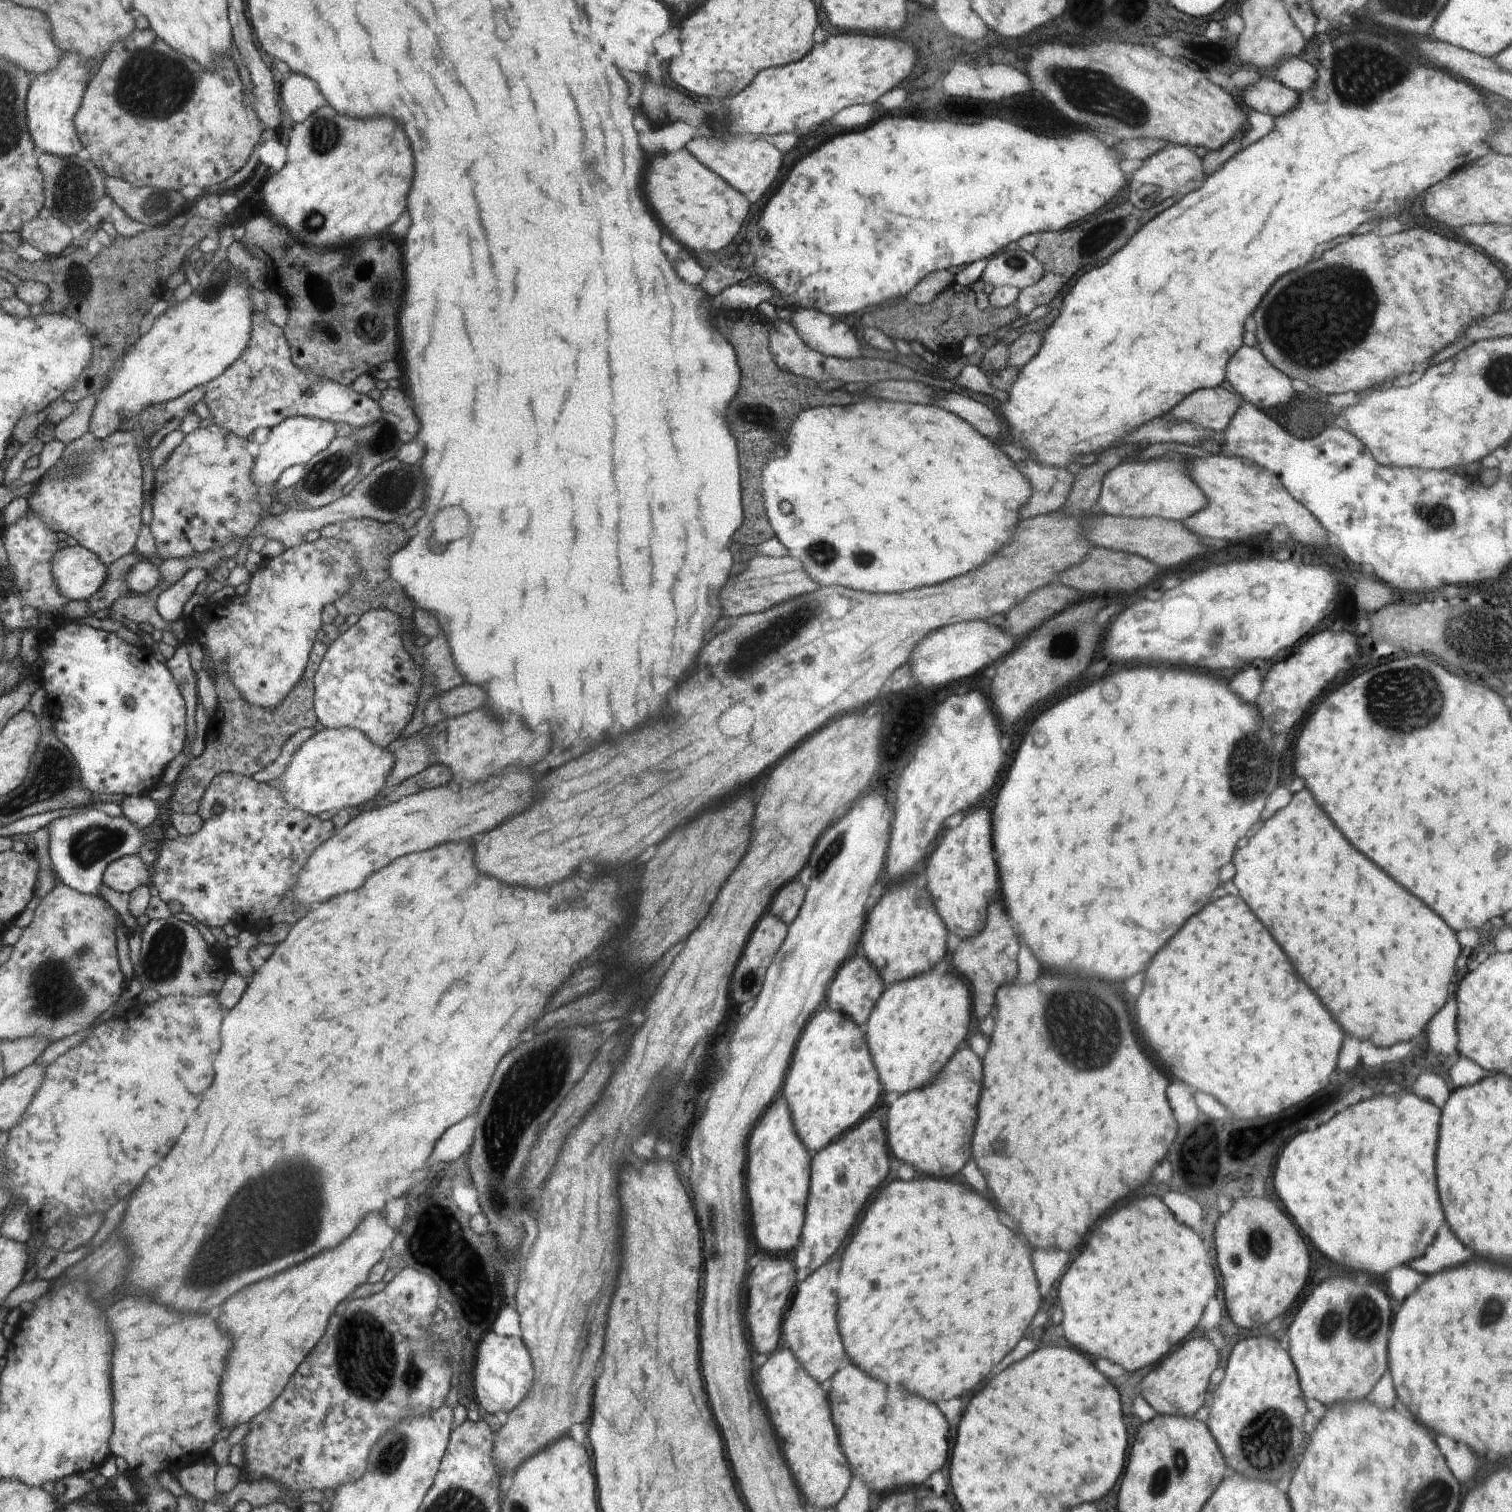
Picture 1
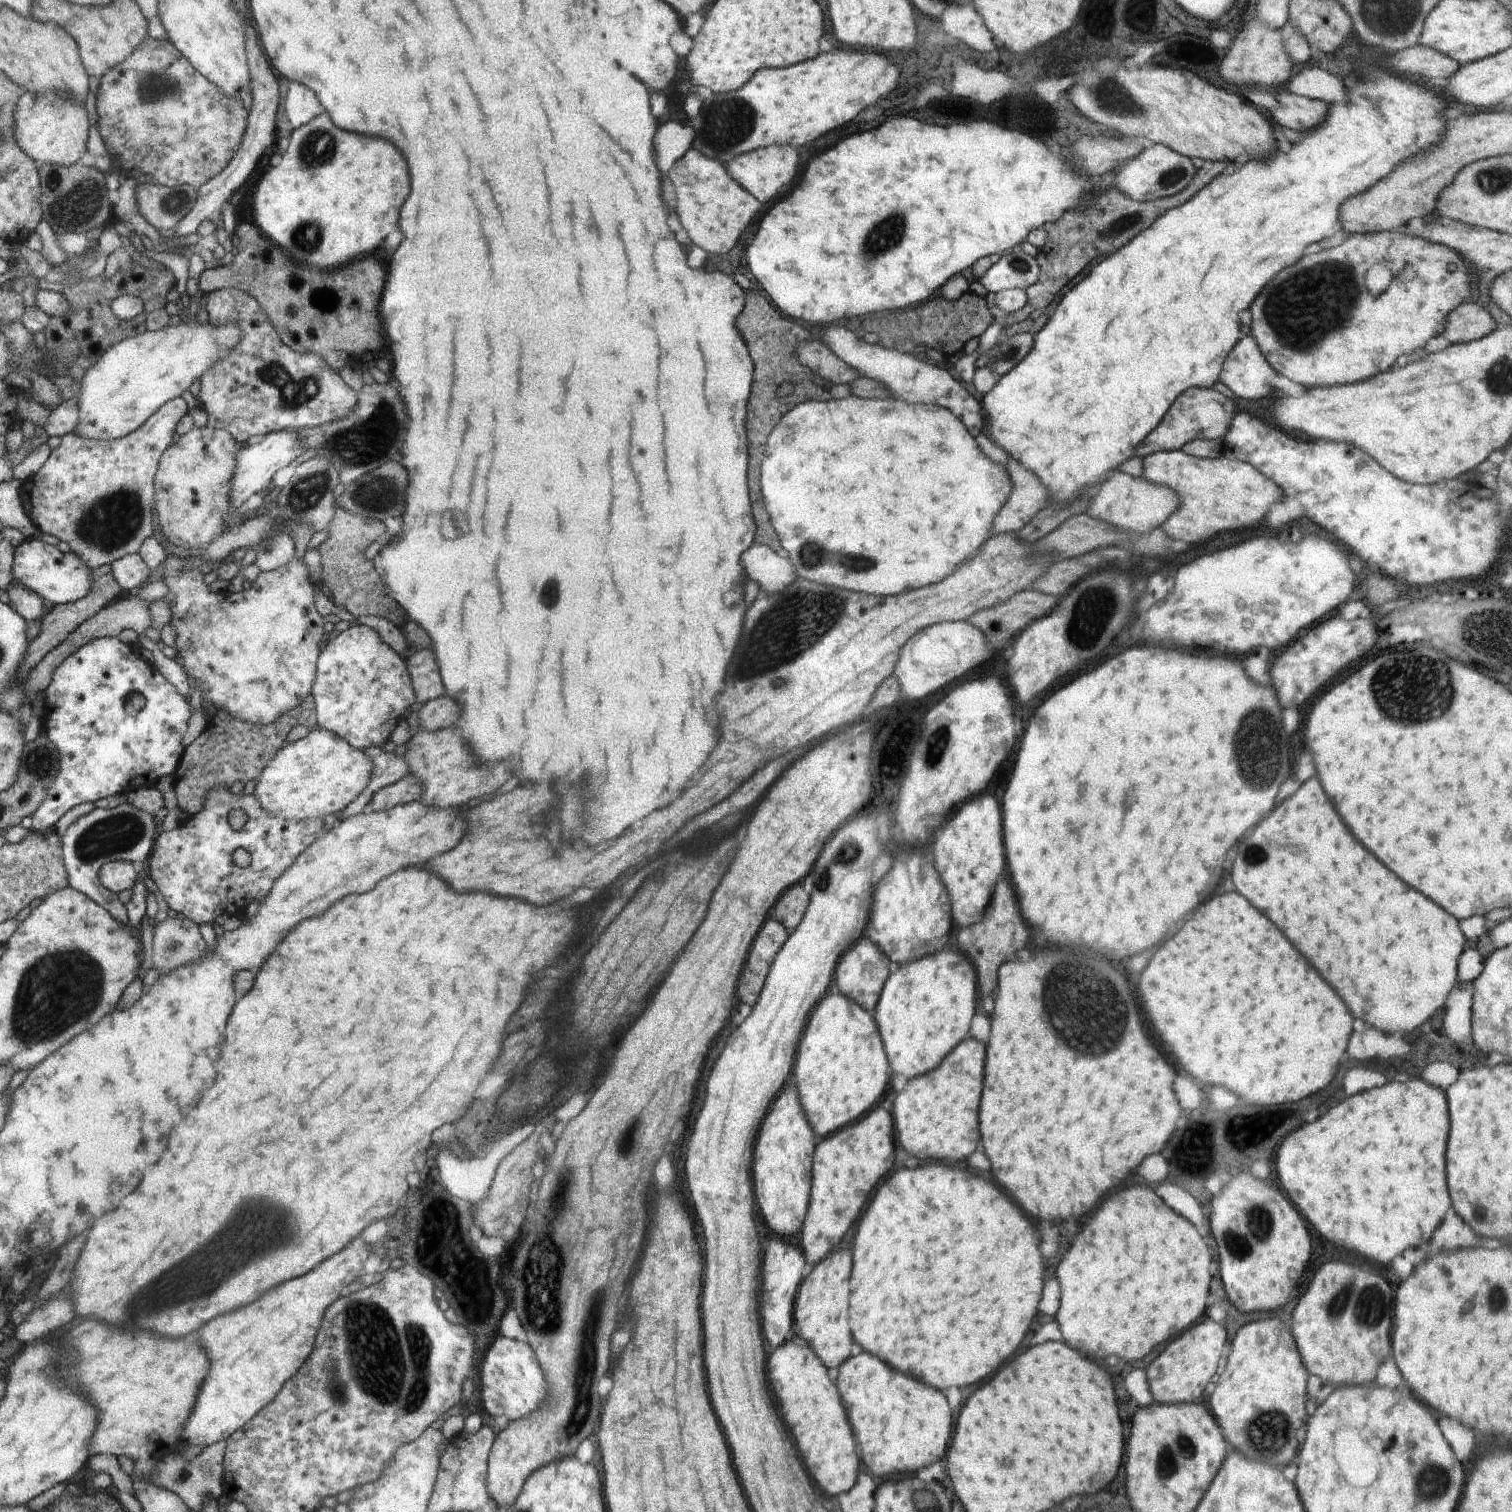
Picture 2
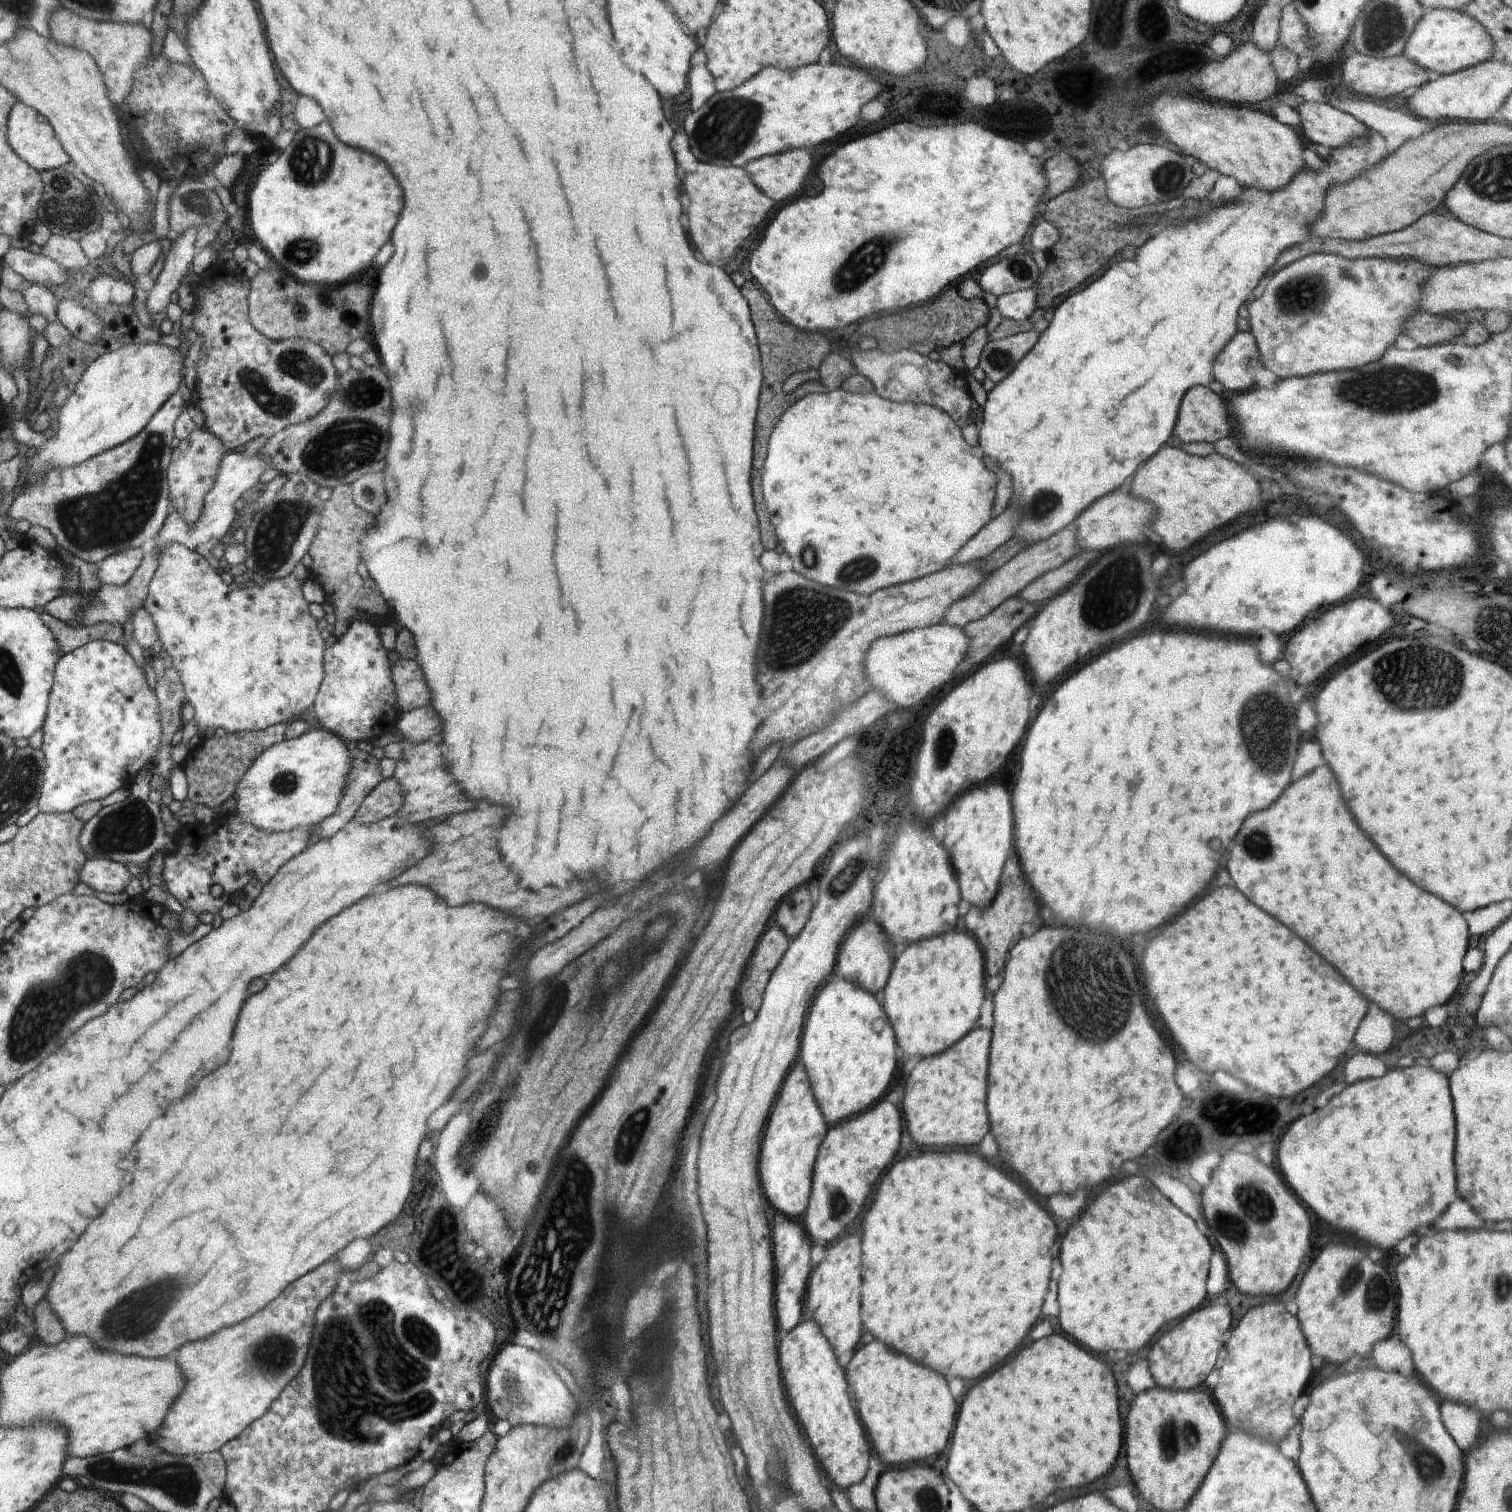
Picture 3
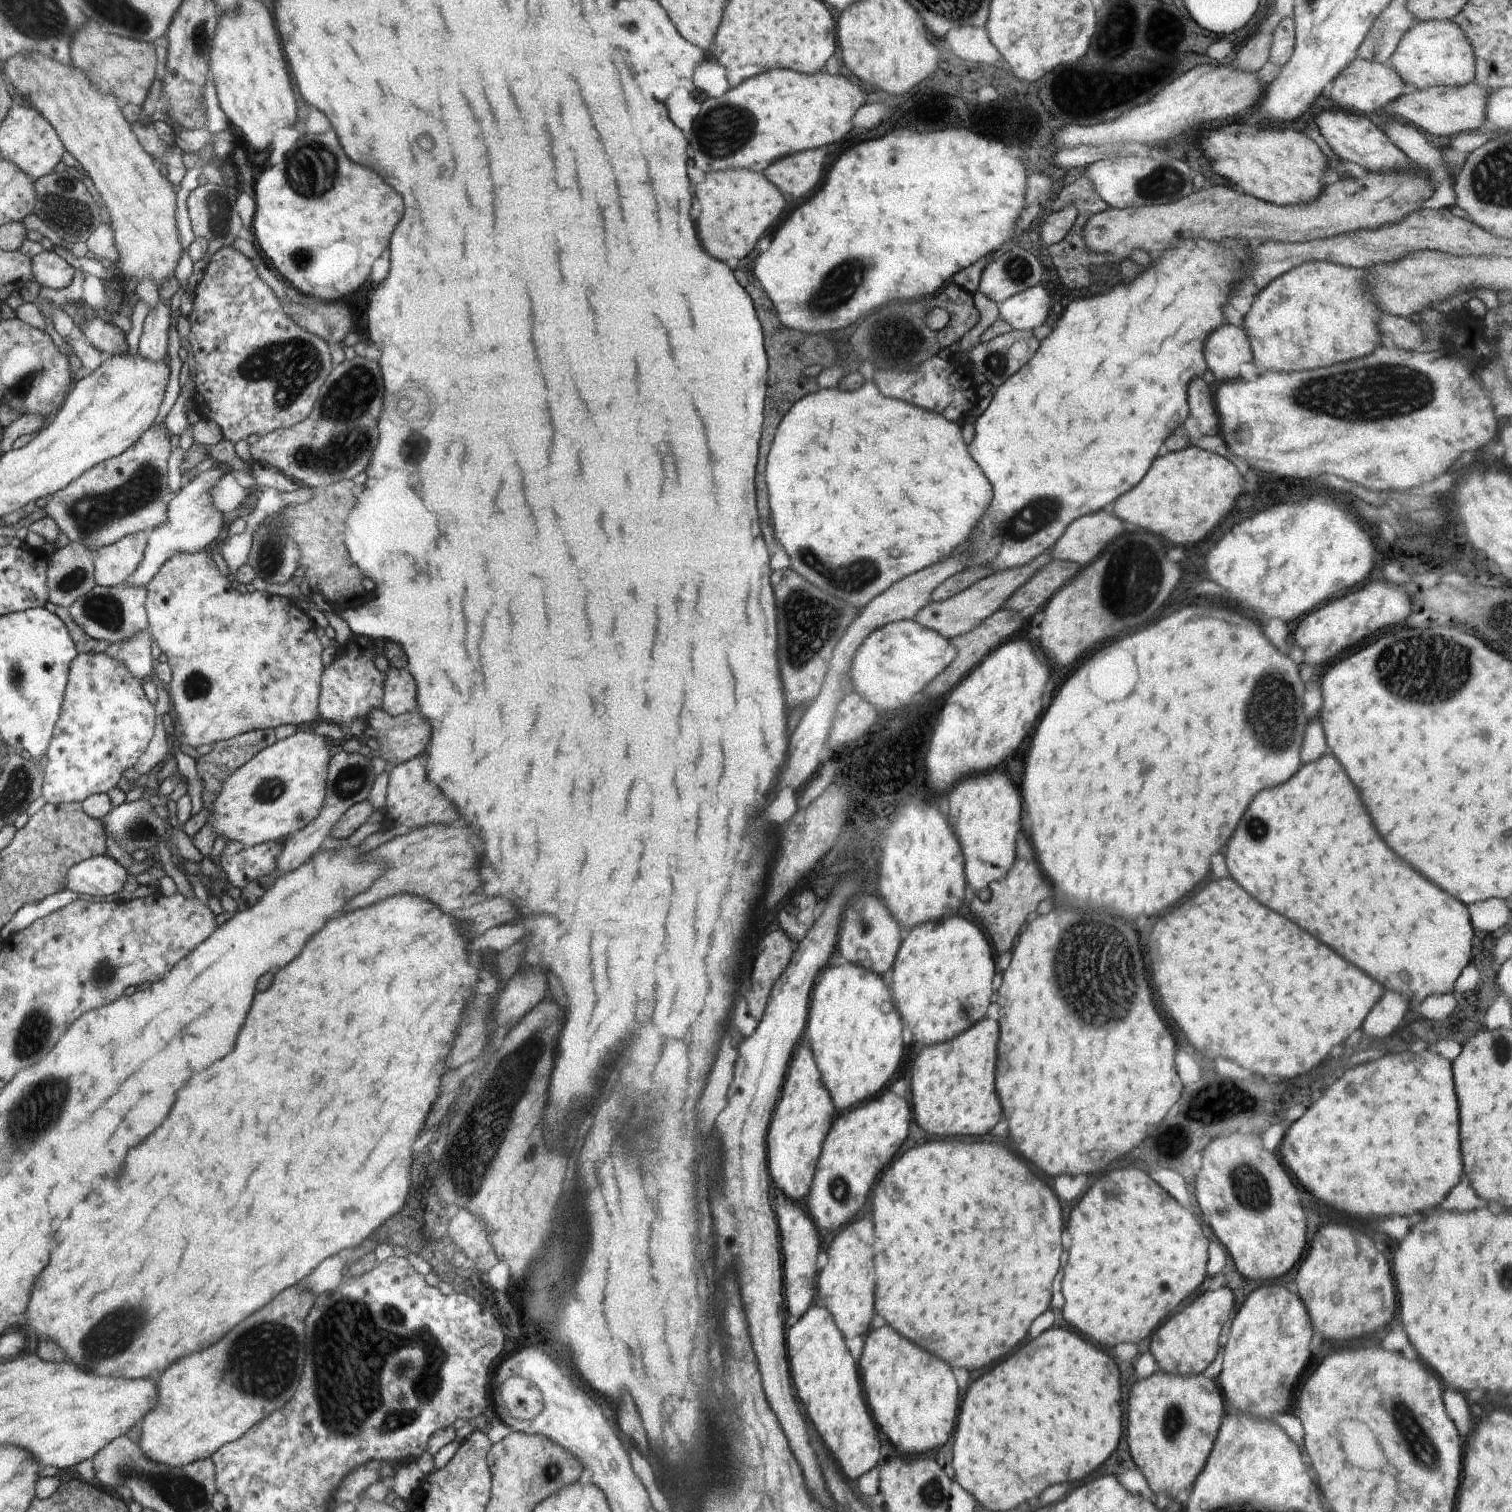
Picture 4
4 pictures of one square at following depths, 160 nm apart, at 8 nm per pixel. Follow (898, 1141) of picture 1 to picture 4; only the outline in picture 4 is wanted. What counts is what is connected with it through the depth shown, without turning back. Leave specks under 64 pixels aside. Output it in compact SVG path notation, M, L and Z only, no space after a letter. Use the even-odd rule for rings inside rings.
M988 1017L949 1041L925 1046L912 1066L912 1106L918 1126L932 1136L982 1136L1002 1118L996 1096L998 1024Z

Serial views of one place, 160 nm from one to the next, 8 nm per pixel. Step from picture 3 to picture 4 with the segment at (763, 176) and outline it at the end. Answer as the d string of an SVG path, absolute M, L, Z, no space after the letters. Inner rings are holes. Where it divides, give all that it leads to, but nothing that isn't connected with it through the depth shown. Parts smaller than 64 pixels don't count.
M820 147L781 158L780 162L774 162L774 166L762 174L790 198L790 202L796 202L800 198L806 198L820 182L826 149Z

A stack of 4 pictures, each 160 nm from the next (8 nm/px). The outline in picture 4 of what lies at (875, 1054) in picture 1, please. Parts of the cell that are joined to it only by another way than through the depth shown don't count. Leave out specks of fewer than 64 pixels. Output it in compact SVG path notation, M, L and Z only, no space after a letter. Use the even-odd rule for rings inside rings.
M950 915L911 929L901 942L893 970L890 989L901 1018L913 1034L913 1042L930 1046L953 1039L987 1016L993 995L993 976L999 969L995 952L982 930L966 918Z

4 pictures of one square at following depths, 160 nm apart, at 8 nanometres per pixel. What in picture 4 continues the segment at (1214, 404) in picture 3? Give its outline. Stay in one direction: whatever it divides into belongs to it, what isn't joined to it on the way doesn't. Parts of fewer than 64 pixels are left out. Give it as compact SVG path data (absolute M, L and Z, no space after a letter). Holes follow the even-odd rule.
M1201 377L1189 382L1187 388L1189 418L1196 420L1204 436L1220 435L1220 422L1214 406L1214 396L1208 385Z

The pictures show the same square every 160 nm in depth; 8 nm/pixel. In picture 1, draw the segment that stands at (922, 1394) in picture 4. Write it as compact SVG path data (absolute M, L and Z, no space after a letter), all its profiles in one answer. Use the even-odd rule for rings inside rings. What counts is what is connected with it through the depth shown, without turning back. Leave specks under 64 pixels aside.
M845 1358L842 1362L844 1364L840 1367L840 1370L831 1378L831 1383L829 1386L828 1399L831 1404L831 1415L833 1423L835 1424L837 1433L838 1433L838 1442L841 1446L841 1451L844 1453L846 1460L848 1461L851 1473L853 1476L862 1477L862 1480L866 1483L868 1490L871 1492L888 1492L893 1488L900 1488L900 1486L911 1486L914 1487L914 1482L916 1484L922 1484L927 1478L930 1478L930 1475L937 1470L942 1470L945 1466L948 1465L950 1461L950 1442L948 1442L949 1436L949 1424L945 1416L942 1416L942 1412L938 1410L938 1406L934 1406L932 1402L928 1400L922 1400L918 1396L908 1396L904 1390L896 1390L890 1394L890 1390L885 1387L882 1383L874 1382L872 1378L864 1376L862 1372L858 1372L852 1364L846 1362L848 1360Z

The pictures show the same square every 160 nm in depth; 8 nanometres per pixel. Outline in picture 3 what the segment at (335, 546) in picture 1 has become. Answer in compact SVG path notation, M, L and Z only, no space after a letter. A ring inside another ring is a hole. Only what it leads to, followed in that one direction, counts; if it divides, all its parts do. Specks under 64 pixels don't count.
M174 541L172 545L166 545L160 553L159 565L149 582L149 591L143 606L152 615L163 650L168 652L172 658L173 667L179 672L185 700L190 702L194 708L193 718L198 722L201 735L208 735L216 729L230 733L269 729L274 725L286 724L301 716L302 713L310 712L312 704L315 704L314 696L320 692L322 678L325 678L325 672L322 672L322 654L325 654L324 640L322 640L322 634L318 630L316 619L310 616L310 612L308 612L308 604L300 592L300 581L296 580L294 573L285 577L273 578L263 586L256 585L252 588L242 588L242 590L237 588L230 590L228 586L224 586L222 578L208 566L208 562L204 560L203 556L200 556L197 551L190 550L188 546Z

